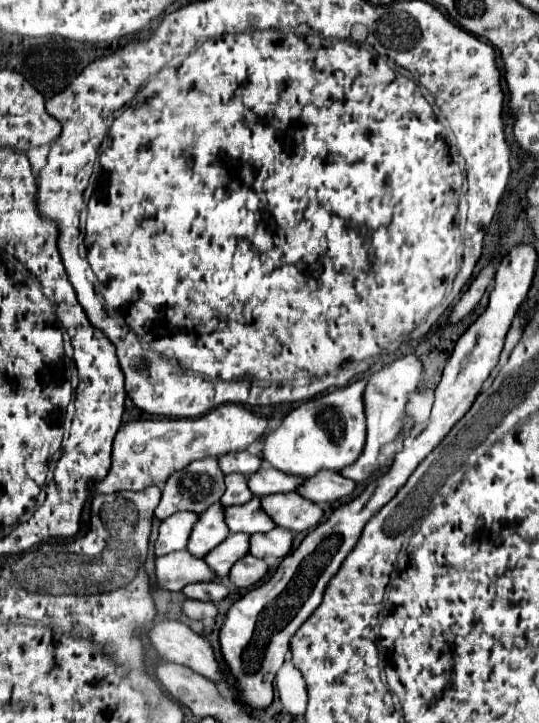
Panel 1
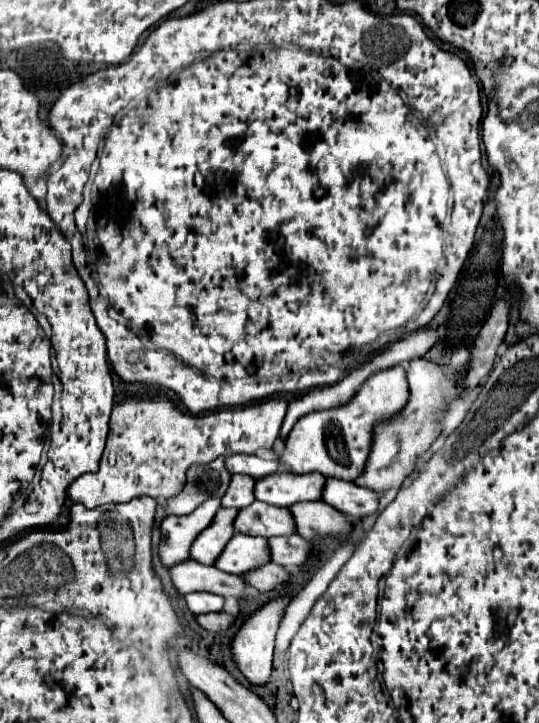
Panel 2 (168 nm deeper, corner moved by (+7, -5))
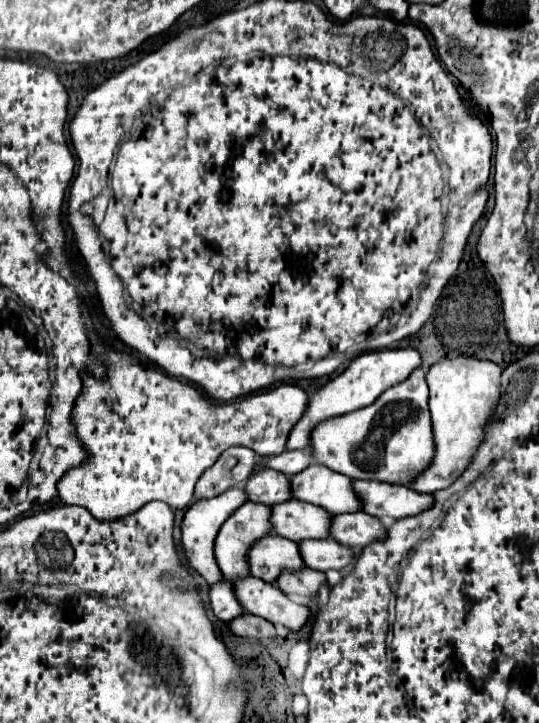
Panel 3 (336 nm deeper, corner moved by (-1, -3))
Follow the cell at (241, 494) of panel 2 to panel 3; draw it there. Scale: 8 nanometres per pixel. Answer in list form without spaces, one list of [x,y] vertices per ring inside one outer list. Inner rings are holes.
[[[274,470],[254,472],[248,478],[244,492],[246,492],[250,502],[260,502],[260,504],[266,504],[266,506],[280,504],[280,502],[286,502],[286,500],[292,498],[290,480],[284,474],[274,472]]]

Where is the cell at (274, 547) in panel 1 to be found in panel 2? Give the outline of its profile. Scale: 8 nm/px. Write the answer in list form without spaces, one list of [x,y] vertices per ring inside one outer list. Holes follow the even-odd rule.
[[[298,534],[270,538],[272,562],[280,566],[304,566],[312,558],[312,544]]]

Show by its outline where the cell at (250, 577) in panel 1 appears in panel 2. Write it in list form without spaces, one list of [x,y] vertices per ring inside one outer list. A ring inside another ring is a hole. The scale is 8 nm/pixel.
[[[270,562],[268,566],[256,568],[256,570],[252,570],[250,574],[246,574],[244,580],[246,580],[252,588],[256,588],[258,592],[272,592],[272,590],[288,584],[290,572],[288,572],[284,566],[278,566],[278,564]]]

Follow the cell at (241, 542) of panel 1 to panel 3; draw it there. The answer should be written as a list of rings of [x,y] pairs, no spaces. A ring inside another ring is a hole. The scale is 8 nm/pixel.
[[[266,534],[252,544],[252,550],[248,552],[248,566],[252,576],[262,578],[264,582],[274,582],[282,570],[302,568],[304,562],[296,542],[276,534]]]

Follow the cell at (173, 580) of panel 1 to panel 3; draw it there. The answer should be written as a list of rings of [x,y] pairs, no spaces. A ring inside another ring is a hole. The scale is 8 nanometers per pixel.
[[[246,576],[230,580],[230,584],[246,612],[262,616],[272,624],[282,624],[290,630],[300,630],[310,616],[310,610],[306,606],[288,600],[288,596],[284,596],[270,582]]]

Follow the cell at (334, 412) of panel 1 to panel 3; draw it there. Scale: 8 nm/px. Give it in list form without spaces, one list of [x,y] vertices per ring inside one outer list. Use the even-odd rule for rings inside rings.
[[[416,368],[406,380],[382,392],[370,406],[316,424],[310,434],[314,460],[352,480],[392,484],[408,484],[408,480],[414,480],[426,468],[428,460],[432,460],[434,452],[424,376],[426,372]]]

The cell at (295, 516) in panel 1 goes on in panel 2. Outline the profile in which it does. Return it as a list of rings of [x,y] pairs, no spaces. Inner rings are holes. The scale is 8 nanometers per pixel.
[[[300,502],[290,512],[296,520],[296,532],[306,540],[328,536],[344,540],[354,530],[354,524],[326,502]]]

